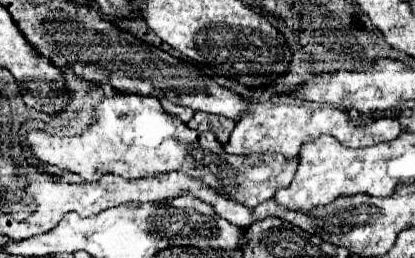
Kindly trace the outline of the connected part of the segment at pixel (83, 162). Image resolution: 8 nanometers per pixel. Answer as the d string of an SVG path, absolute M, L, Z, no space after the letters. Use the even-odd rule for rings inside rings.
M112 95L98 103L96 121L84 129L80 137L46 135L42 131L28 133L30 151L44 163L80 173L84 181L96 181L106 173L124 179L156 177L170 171L182 171L204 181L228 199L256 207L274 197L282 187L288 187L300 157L288 159L280 153L264 155L230 155L218 143L212 131L188 129L184 121L166 113L156 97Z

